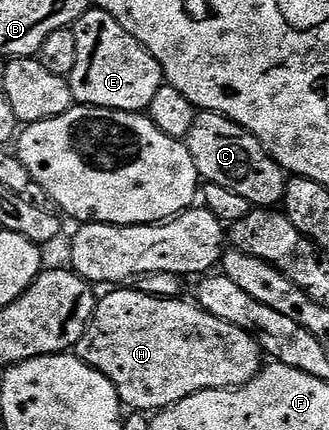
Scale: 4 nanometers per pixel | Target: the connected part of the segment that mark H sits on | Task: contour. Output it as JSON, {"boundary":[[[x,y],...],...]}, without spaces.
{"boundary":[[[131,286],[104,292],[73,352],[113,382],[128,409],[144,414],[161,412],[201,390],[240,388],[263,368],[265,353],[254,336],[213,318],[194,302],[186,304],[183,298],[162,300]]]}

